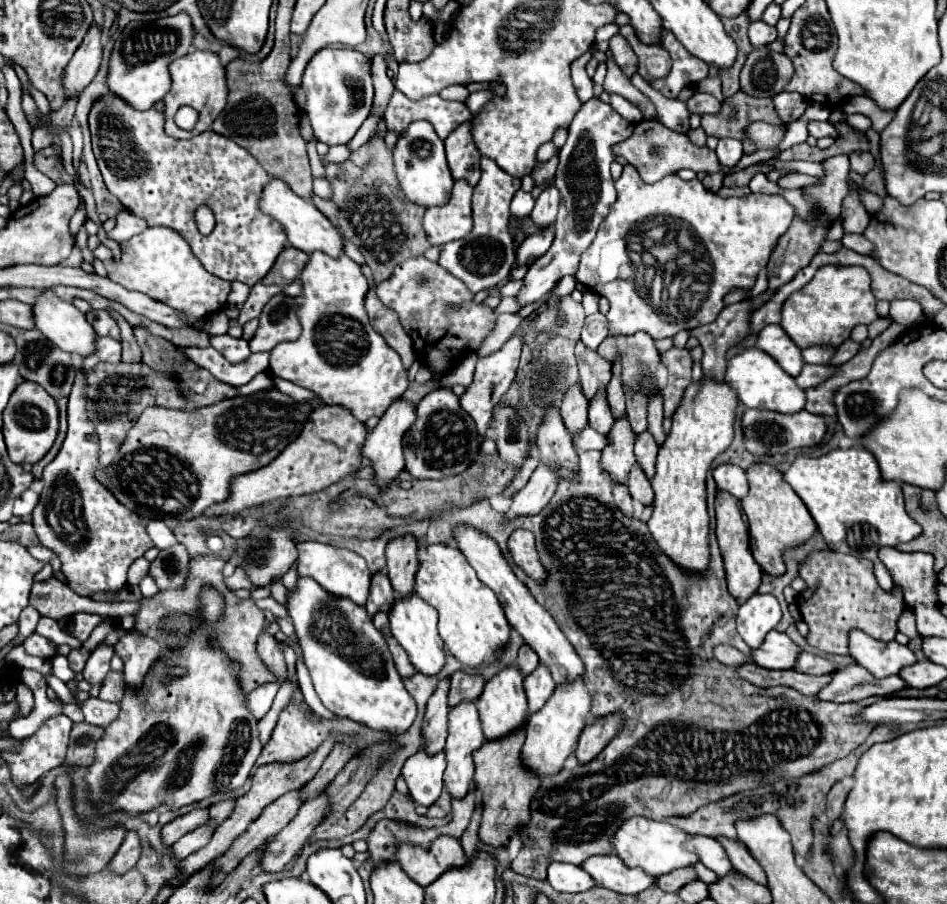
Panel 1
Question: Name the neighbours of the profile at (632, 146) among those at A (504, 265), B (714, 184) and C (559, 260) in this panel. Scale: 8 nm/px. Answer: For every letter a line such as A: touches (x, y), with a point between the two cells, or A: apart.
A: apart
B: touches (715, 171)
C: touches (622, 141)

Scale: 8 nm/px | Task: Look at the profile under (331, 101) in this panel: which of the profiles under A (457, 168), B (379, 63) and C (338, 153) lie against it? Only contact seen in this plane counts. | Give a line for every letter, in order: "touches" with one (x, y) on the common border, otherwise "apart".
A: apart
B: touches (372, 83)
C: touches (337, 144)

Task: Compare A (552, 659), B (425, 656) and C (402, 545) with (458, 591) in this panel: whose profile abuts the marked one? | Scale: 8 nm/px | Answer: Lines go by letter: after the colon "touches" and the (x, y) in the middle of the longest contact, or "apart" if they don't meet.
A: touches (486, 586)
B: touches (437, 618)
C: touches (414, 578)

